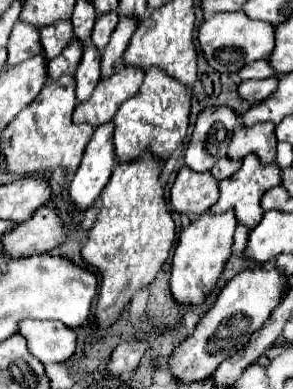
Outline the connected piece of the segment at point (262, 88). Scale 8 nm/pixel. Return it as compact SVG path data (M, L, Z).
M271 76L271 78L265 78L265 80L245 80L237 86L237 92L243 100L257 104L257 102L265 100L275 88L277 88L277 78Z

